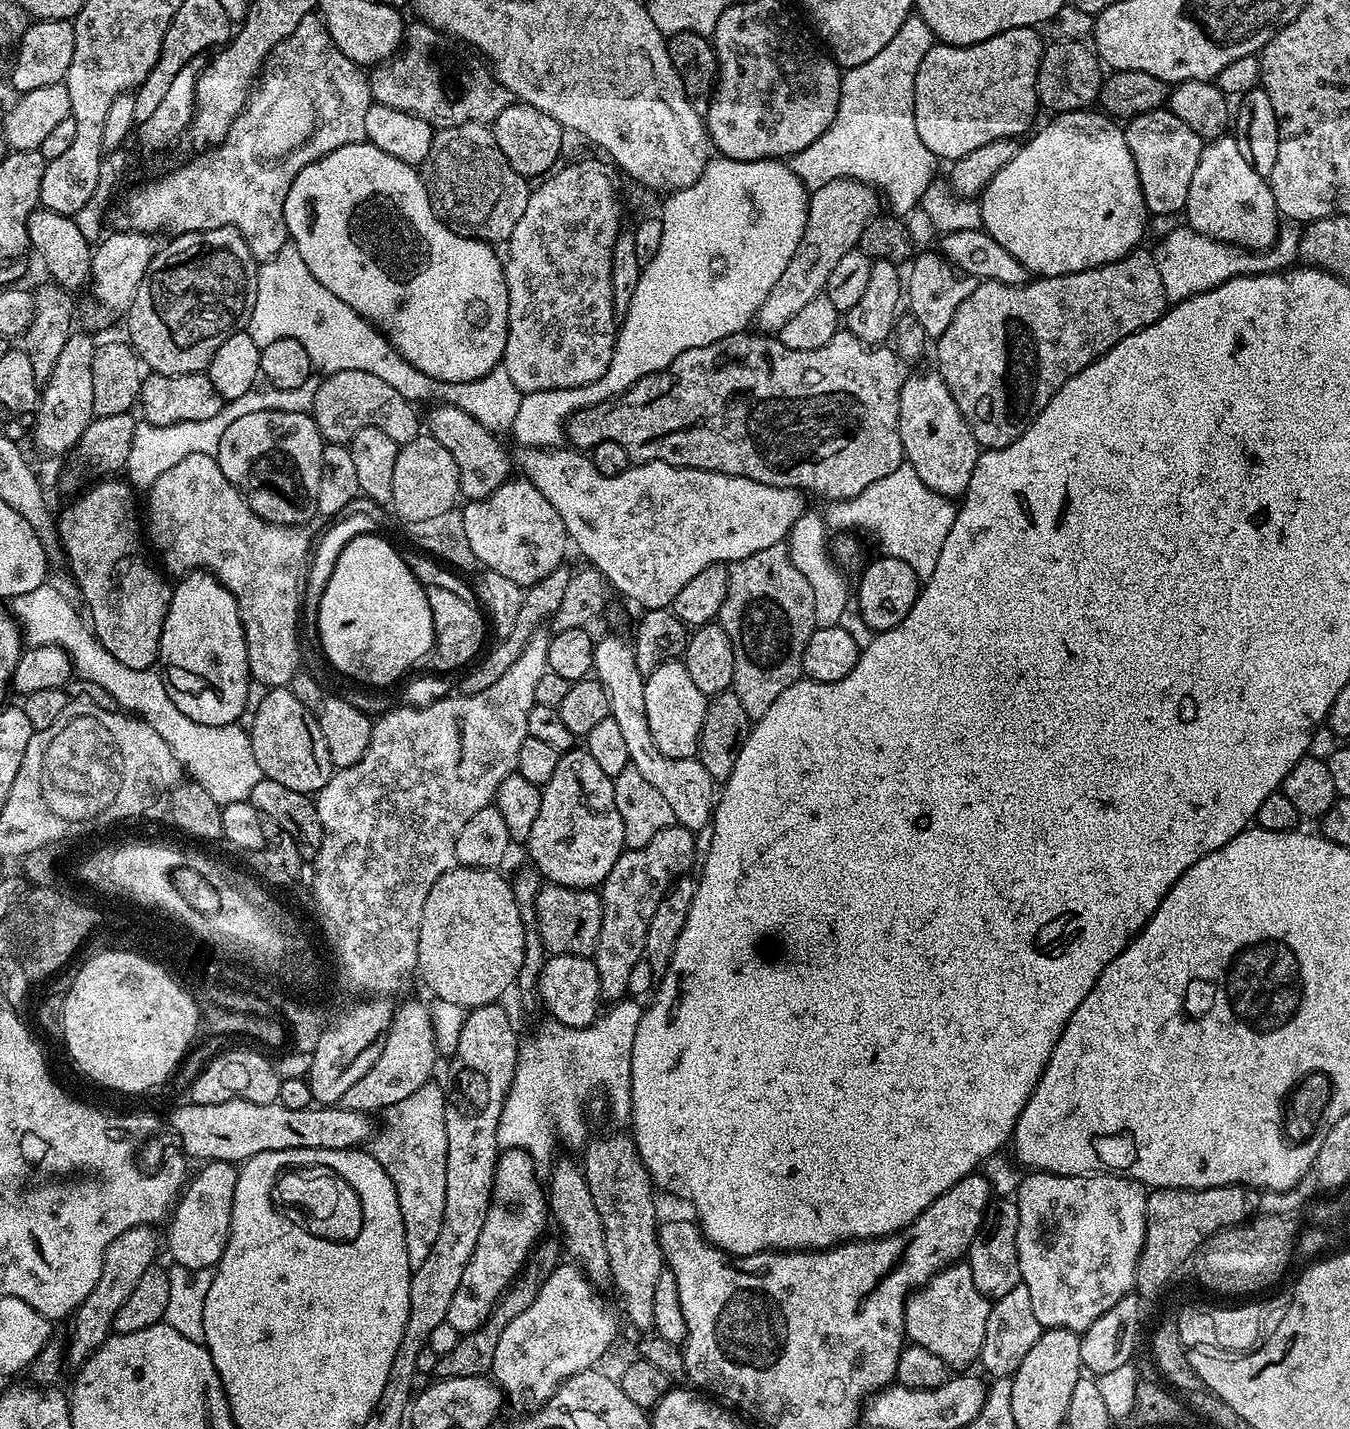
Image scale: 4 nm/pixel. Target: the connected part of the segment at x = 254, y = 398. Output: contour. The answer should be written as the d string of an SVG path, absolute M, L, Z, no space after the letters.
M314 374L306 378L302 386L294 386L294 390L282 390L270 383L265 383L263 386L246 390L242 398L227 401L217 416L202 418L202 422L178 422L170 426L154 426L147 422L137 423L134 440L130 442L130 456L126 458L126 466L123 469L128 483L133 489L147 490L159 476L166 474L166 470L170 470L172 466L178 466L182 458L190 454L213 455L218 450L218 442L222 442L222 434L226 434L230 422L238 422L238 418L246 414L258 414L258 410L282 410L290 414L311 413L314 406L314 394L318 394L320 382L321 377Z

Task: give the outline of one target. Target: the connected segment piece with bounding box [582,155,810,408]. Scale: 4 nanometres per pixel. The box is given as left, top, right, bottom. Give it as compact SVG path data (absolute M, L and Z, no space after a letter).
M717 155L709 159L707 166L702 170L698 182L694 182L685 188L679 188L676 192L667 197L664 204L664 212L659 213L662 222L662 242L658 245L658 252L654 258L650 258L648 264L643 265L638 278L638 287L634 289L634 298L630 298L628 313L622 317L622 323L618 328L614 354L610 358L610 366L606 366L606 374L598 378L598 382L590 382L584 389L584 407L593 408L595 404L602 403L603 400L612 400L615 396L620 396L634 382L638 382L643 376L649 376L652 372L660 372L678 354L686 350L694 350L698 346L710 346L710 342L718 342L735 332L743 332L756 319L756 311L766 302L770 290L774 290L774 282L782 278L782 270L786 270L790 258L794 258L794 250L798 250L798 242L804 233L806 218L808 217L809 189L804 186L798 175L791 169L788 162L783 159L778 160L731 160L725 156Z

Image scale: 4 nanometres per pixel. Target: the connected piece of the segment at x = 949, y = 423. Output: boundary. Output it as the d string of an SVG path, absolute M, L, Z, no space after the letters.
M931 371L904 376L904 384L900 388L898 434L902 438L905 461L911 464L914 470L918 470L918 478L922 478L922 482L926 482L926 486L930 486L930 490L938 494L949 498L960 498L970 486L970 478L974 475L974 466L978 462L982 449L974 438L962 410L958 410L952 391L940 377L939 371Z

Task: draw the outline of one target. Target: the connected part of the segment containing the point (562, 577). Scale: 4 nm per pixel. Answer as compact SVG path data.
M564 566L555 568L553 572L546 574L546 578L542 578L542 582L533 584L531 588L525 591L522 610L518 610L518 622L514 622L514 630L510 630L508 636L496 642L500 644L494 645L492 649L489 647L487 651L463 673L465 676L460 680L459 689L463 695L472 696L475 692L486 690L486 686L494 686L494 682L498 682L498 678L502 678L502 674L506 674L506 670L510 670L510 666L518 660L518 654L522 654L526 642L530 642L537 635L536 627L538 627L543 620L545 623L545 621L559 610L562 604L562 593L566 591L566 582L570 582L570 578L572 577L572 572L566 569L567 567Z

